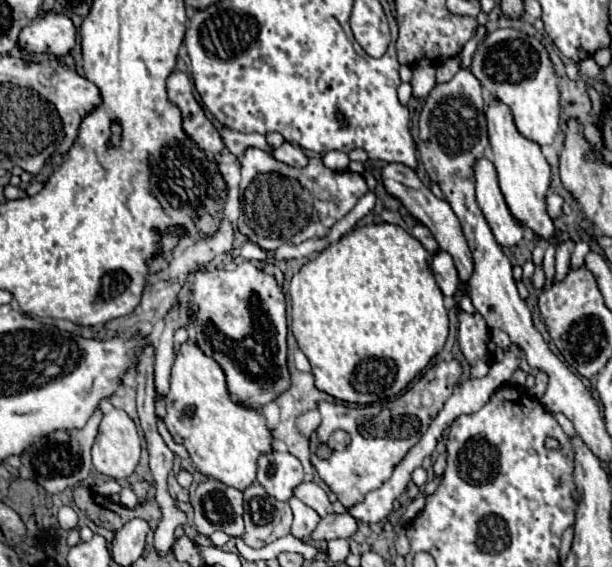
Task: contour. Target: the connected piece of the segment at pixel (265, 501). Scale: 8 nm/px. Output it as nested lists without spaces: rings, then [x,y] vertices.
[[[252,483],[244,489],[244,543],[252,549],[260,549],[290,533],[292,511],[290,505],[270,497],[260,483]]]

